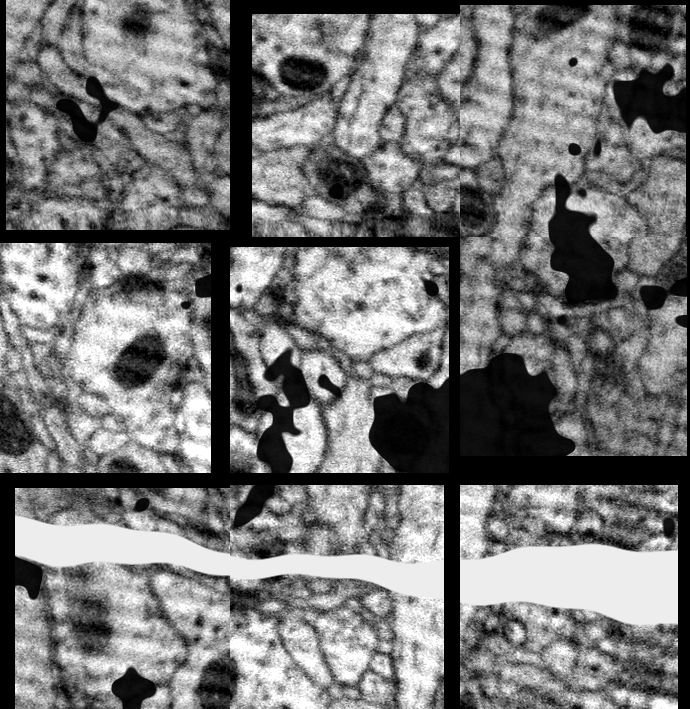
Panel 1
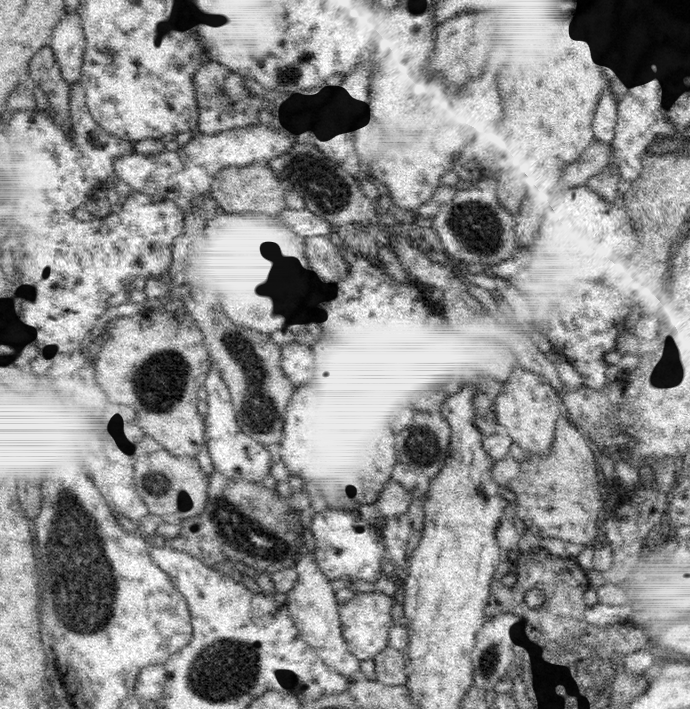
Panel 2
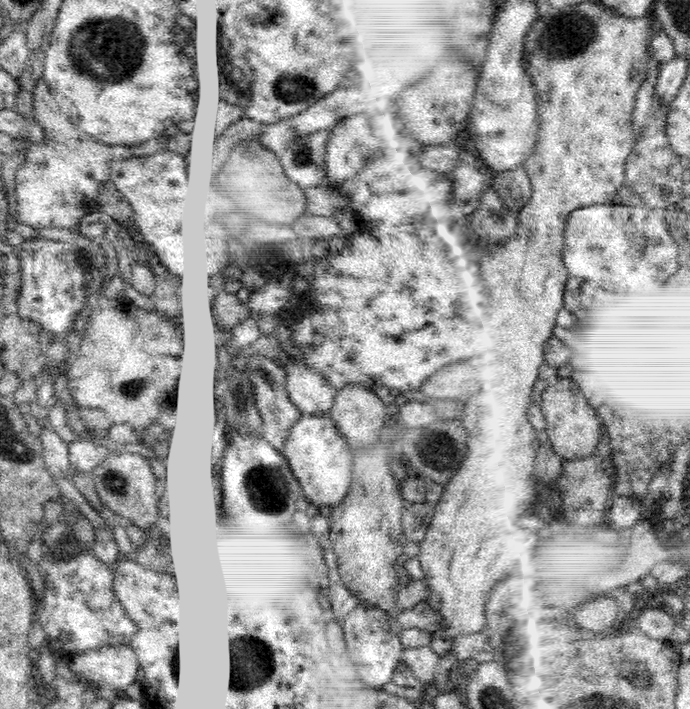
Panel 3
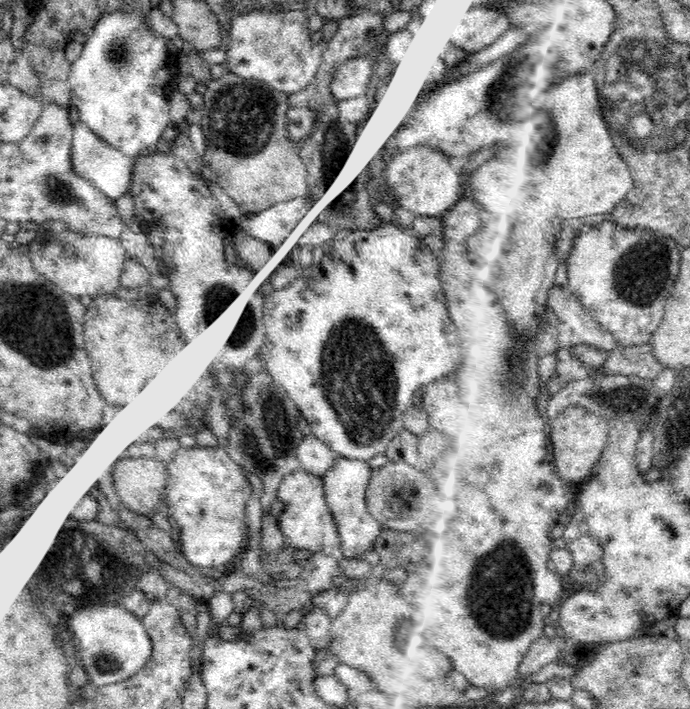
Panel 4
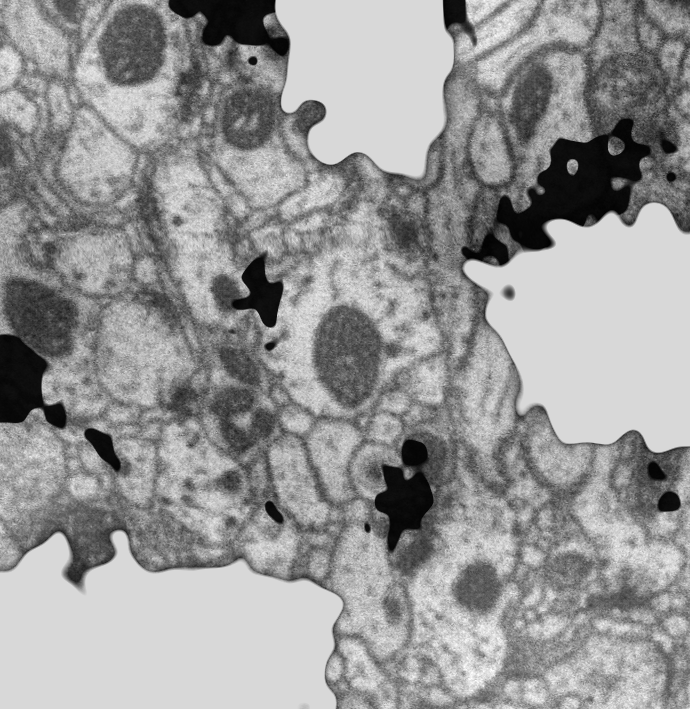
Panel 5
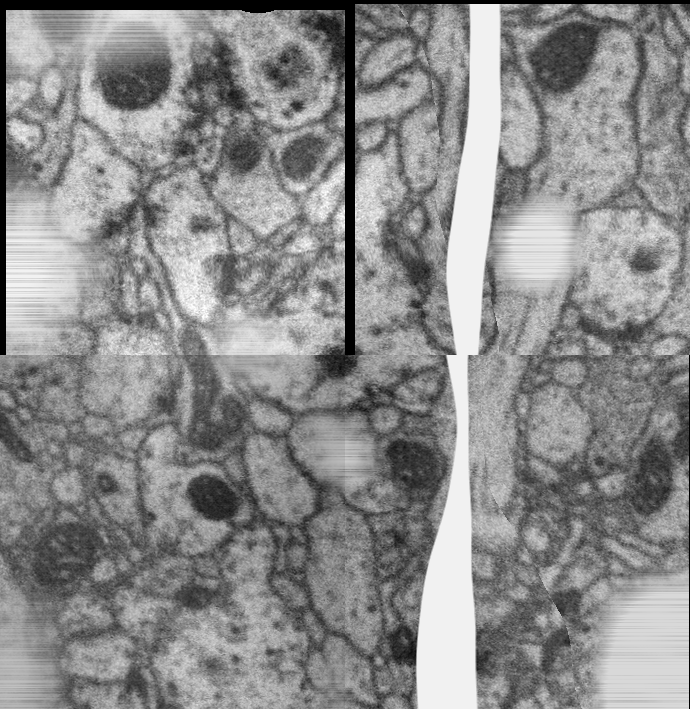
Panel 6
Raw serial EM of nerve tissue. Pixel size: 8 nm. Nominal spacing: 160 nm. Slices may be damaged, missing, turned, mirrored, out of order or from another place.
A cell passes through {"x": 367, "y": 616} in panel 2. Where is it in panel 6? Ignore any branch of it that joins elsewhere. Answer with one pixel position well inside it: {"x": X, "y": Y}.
{"x": 354, "y": 677}

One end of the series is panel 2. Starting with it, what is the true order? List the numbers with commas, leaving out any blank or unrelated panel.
2, 1, 3, 6, 5, 4

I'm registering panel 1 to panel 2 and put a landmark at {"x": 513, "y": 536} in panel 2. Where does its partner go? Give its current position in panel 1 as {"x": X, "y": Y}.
{"x": 495, "y": 520}

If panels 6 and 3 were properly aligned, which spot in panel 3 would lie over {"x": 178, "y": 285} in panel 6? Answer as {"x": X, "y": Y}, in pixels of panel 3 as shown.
{"x": 170, "y": 268}

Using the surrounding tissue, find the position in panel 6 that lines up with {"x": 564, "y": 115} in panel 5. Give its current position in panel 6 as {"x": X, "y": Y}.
{"x": 597, "y": 106}

